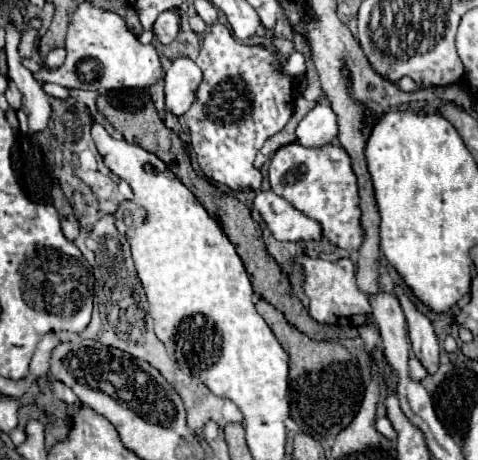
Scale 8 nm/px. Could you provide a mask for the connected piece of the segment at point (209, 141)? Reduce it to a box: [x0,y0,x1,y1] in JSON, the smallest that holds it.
[183,24,293,190]

